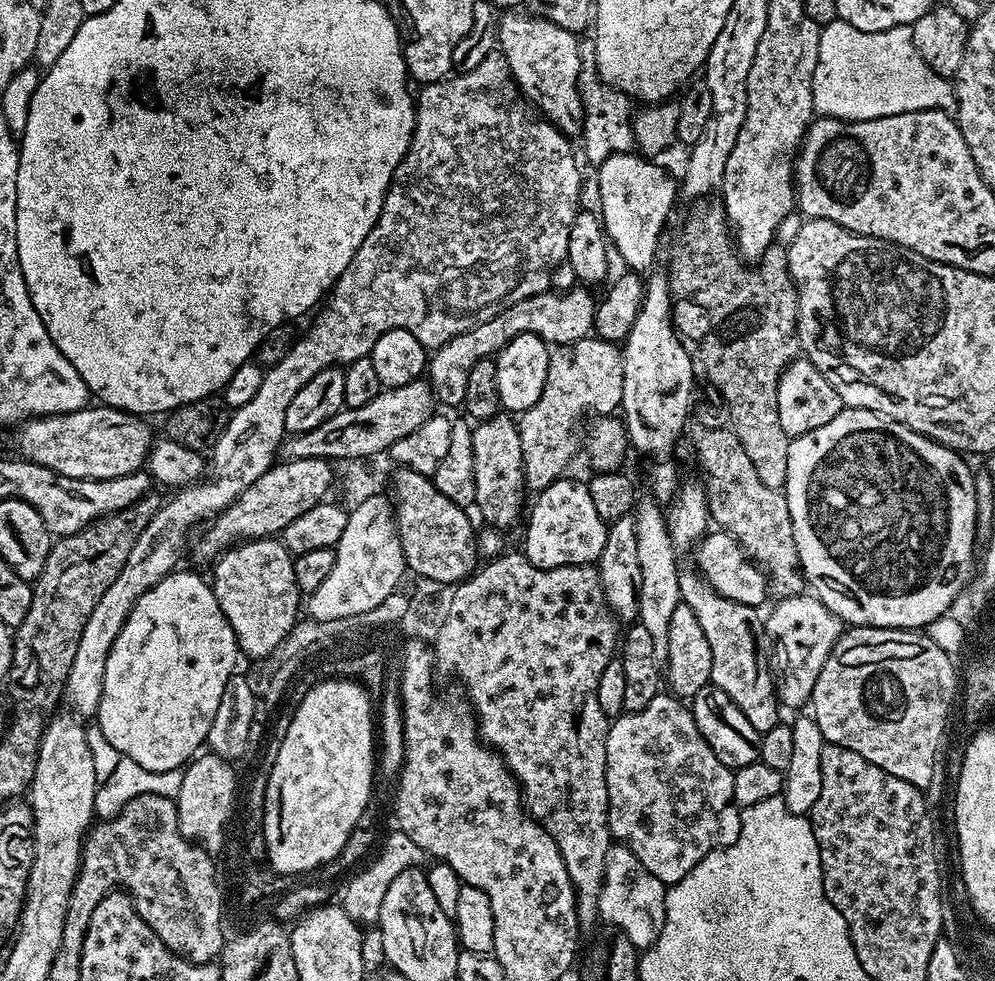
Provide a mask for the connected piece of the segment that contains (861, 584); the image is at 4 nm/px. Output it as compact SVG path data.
M845 410L838 414L838 418L834 422L830 422L826 428L814 430L810 436L797 436L794 442L788 445L788 461L786 462L786 482L782 489L786 502L790 506L790 518L794 526L794 540L798 546L798 554L800 555L800 567L802 569L803 579L808 580L808 584L815 597L820 599L830 611L837 616L845 625L861 624L864 628L920 628L927 629L928 624L949 615L953 611L952 603L960 596L960 591L964 588L964 583L972 576L972 559L976 556L978 543L975 534L976 520L976 503L978 494L976 494L976 480L972 477L972 472L968 469L968 464L963 455L957 452L955 448L947 448L944 444L939 444L936 440L931 440L928 436L917 436L914 430L905 428L896 423L895 420L880 417L876 412L862 412L859 410Z

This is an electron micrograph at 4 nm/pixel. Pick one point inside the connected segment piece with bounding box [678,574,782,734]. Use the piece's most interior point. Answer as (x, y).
(740, 665)

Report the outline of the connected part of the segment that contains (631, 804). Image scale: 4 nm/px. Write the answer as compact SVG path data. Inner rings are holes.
M671 694L656 696L646 710L615 717L606 738L607 829L611 839L629 848L665 886L681 883L706 854L730 846L738 838L741 809L735 802L733 773L710 750L691 711Z

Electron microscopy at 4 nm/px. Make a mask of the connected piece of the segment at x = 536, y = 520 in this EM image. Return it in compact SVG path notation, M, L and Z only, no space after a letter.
M561 478L540 490L535 498L537 500L533 504L531 501L530 511L526 516L528 529L524 532L522 548L528 561L535 568L595 565L602 554L602 546L606 546L609 525L598 514L598 506L594 506L592 488Z

